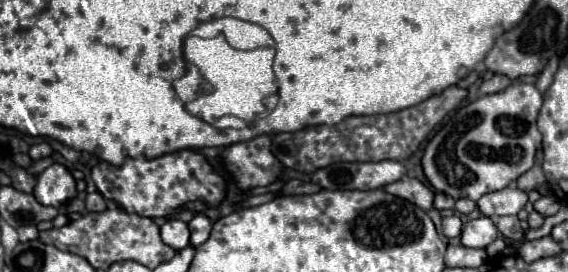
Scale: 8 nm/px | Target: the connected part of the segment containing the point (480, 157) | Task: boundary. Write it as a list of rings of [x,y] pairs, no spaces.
[[[511,82],[503,92],[479,96],[475,102],[461,106],[441,130],[427,142],[421,166],[431,186],[453,200],[471,198],[477,202],[489,192],[497,192],[525,174],[541,146],[537,114],[541,94],[533,84]]]

